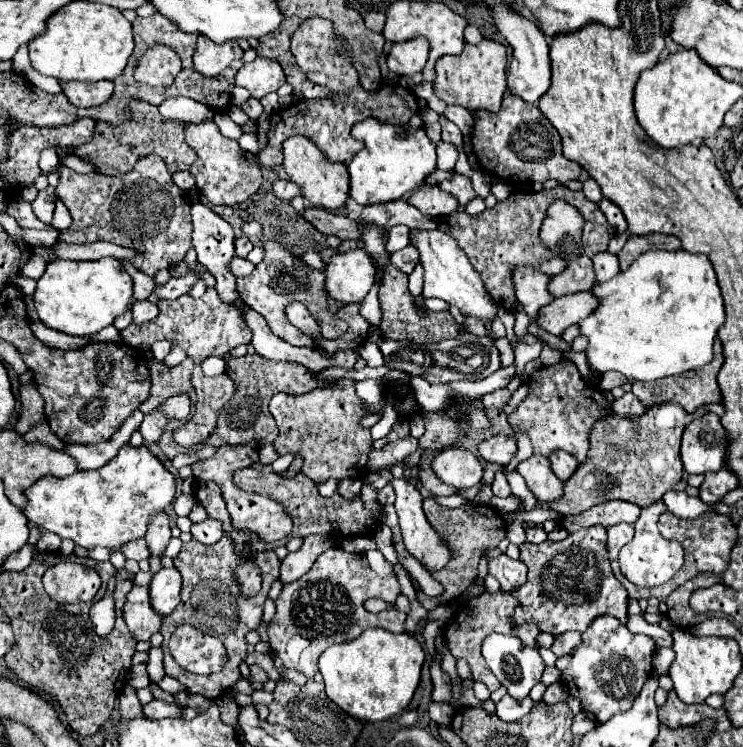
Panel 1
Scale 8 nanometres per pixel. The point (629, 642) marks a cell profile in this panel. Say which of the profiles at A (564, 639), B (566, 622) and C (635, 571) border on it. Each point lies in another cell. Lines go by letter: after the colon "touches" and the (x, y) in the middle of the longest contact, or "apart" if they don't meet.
A: touches (573, 648)
B: touches (604, 615)
C: apart

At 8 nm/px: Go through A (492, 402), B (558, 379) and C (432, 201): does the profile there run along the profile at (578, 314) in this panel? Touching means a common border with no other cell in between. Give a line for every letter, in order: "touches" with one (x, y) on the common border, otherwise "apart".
A: apart
B: apart
C: apart

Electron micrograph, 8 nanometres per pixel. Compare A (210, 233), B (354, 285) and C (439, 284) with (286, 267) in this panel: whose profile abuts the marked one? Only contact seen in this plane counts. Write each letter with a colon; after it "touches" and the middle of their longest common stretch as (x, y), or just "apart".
A: touches (236, 287)
B: touches (324, 284)
C: apart

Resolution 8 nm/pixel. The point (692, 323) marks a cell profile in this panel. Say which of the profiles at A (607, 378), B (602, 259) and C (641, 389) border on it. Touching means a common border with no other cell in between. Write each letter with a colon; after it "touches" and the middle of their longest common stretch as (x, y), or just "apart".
A: touches (617, 372)
B: touches (609, 279)
C: touches (683, 372)

